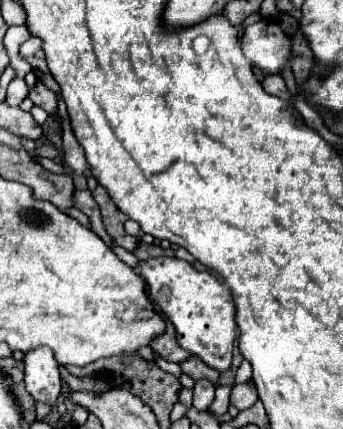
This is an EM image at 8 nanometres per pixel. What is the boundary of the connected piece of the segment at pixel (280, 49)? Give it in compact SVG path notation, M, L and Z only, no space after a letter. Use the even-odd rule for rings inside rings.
M261 19L247 25L241 37L243 53L265 75L281 73L281 67L291 61L291 39L273 19Z

